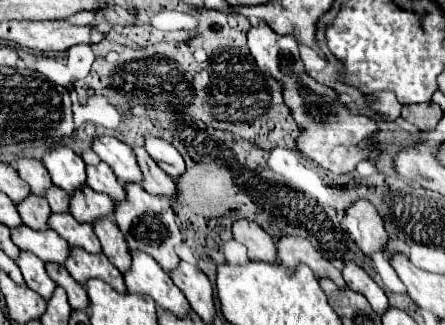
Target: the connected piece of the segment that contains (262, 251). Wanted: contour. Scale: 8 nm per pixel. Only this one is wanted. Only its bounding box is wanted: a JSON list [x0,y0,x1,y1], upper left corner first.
[232,219,278,263]

